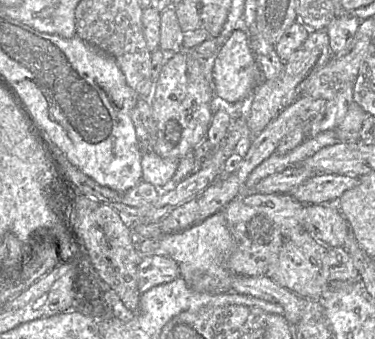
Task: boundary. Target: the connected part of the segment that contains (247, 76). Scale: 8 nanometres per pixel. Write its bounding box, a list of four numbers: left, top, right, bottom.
[214,30,263,103]

